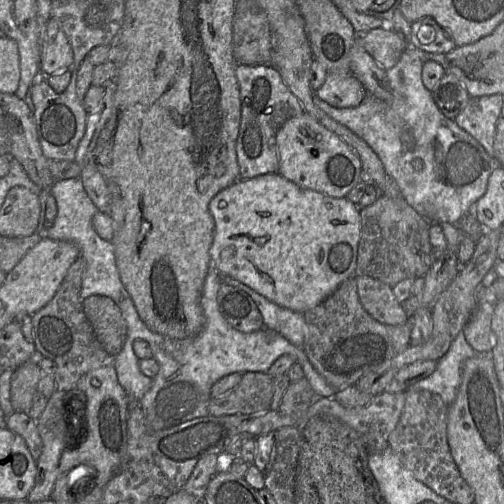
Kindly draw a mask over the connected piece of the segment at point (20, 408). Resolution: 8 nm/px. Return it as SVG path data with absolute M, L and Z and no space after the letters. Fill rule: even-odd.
M31 360L14 370L10 390L10 401L14 412L24 412L26 414L29 412L42 375L42 370Z

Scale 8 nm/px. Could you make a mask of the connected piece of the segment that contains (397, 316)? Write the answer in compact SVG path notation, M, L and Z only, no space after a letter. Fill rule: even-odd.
M366 275L353 276L357 284L359 300L367 313L375 320L386 325L403 325L407 322L408 316L403 303L400 303L394 293L393 288L388 284Z

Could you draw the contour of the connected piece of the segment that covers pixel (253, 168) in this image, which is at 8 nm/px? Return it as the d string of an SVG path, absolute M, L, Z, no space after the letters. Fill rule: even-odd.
M238 64L235 75L241 101L241 120L236 140L239 178L250 179L267 173L278 173L276 134L287 120L304 113L304 108L272 65Z

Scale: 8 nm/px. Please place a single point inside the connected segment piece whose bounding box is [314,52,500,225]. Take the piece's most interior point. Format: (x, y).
(456, 168)

